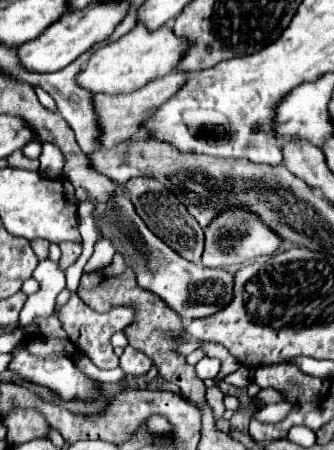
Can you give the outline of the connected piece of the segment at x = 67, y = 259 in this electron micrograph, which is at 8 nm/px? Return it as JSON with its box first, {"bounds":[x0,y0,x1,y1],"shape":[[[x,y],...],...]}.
{"bounds":[58,242,82,270],"shape":[[[62,242],[60,244],[60,250],[62,250],[62,258],[60,258],[58,266],[60,266],[60,270],[66,270],[70,264],[76,262],[76,258],[82,252],[82,246],[76,244],[76,242]]]}

